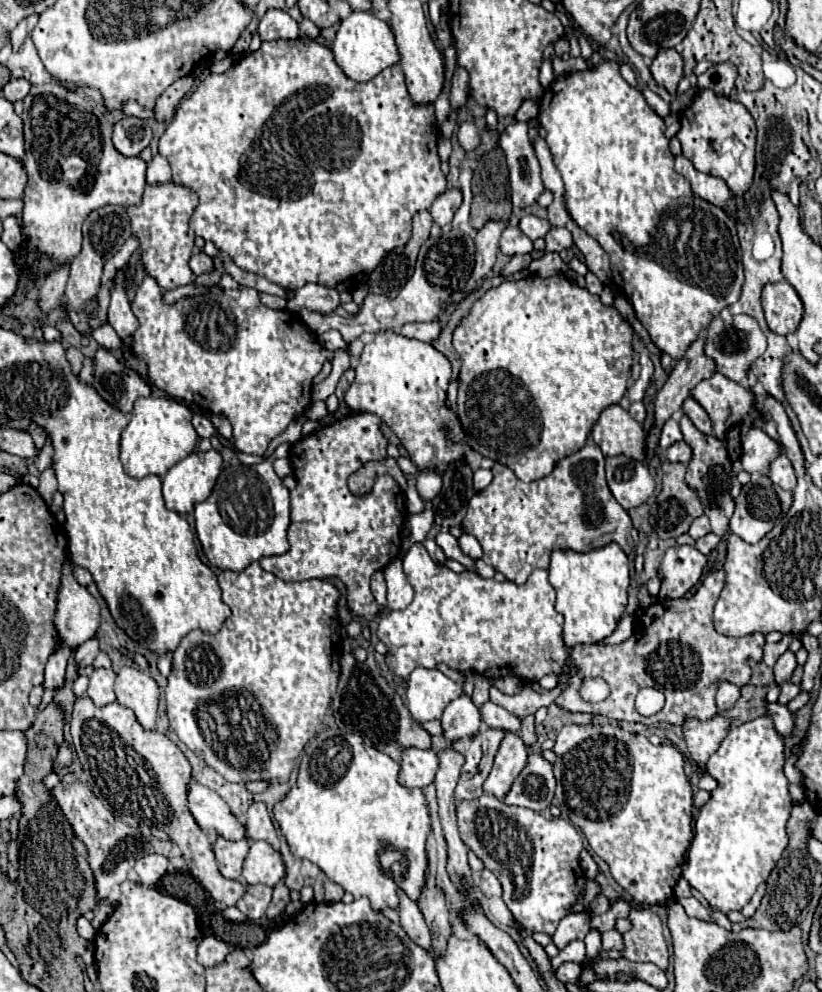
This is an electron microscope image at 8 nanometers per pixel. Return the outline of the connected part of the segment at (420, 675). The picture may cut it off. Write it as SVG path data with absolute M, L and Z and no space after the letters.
M418 667L406 679L406 701L418 723L440 719L446 705L462 695L462 687L438 669Z

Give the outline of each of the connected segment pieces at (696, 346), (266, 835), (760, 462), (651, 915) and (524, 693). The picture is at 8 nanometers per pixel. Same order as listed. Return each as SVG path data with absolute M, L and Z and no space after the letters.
M698 337L698 339L688 347L688 351L684 353L684 357L674 365L674 369L672 369L670 375L668 375L668 381L666 381L664 387L658 391L658 397L656 397L656 403L654 403L654 407L656 407L656 409L654 409L654 423L652 423L652 427L650 427L650 431L648 431L648 437L646 437L646 455L648 455L648 459L656 457L656 447L658 447L662 423L666 423L666 419L670 419L676 411L680 411L684 399L690 395L690 389L694 389L702 379L708 379L712 373L714 373L714 361L704 355L704 337Z
M264 805L250 807L246 813L246 839L248 841L268 841L276 851L280 849L280 841L276 829L270 821L270 815Z
M754 427L742 441L742 457L740 463L748 473L768 473L768 465L772 459L778 457L780 445L770 439L762 429Z
M632 909L628 915L632 929L626 931L624 949L602 949L598 959L630 959L636 963L654 963L668 969L668 947L662 935L662 921L652 909Z
M490 681L490 701L496 703L496 705L502 705L506 709L510 709L512 713L516 713L518 717L526 717L530 713L536 713L538 707L542 705L550 705L570 683L568 681L562 681L558 683L552 691L544 691L544 693L536 693L528 687L524 687L518 695L504 695L500 693L496 687L494 687L494 681Z

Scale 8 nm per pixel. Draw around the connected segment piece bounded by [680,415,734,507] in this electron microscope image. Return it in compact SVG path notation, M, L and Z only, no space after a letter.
M682 415L682 419L680 419L680 429L682 429L684 441L692 447L692 459L688 463L686 483L692 489L696 489L704 507L714 507L720 503L720 497L730 491L730 479L732 479L734 471L732 471L732 463L728 459L728 451L716 437L702 435L686 415Z

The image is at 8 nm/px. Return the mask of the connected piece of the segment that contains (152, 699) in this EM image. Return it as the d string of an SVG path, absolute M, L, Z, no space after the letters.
M134 667L120 669L116 679L116 699L120 705L134 711L144 731L152 731L156 725L158 695L158 685L150 675Z

